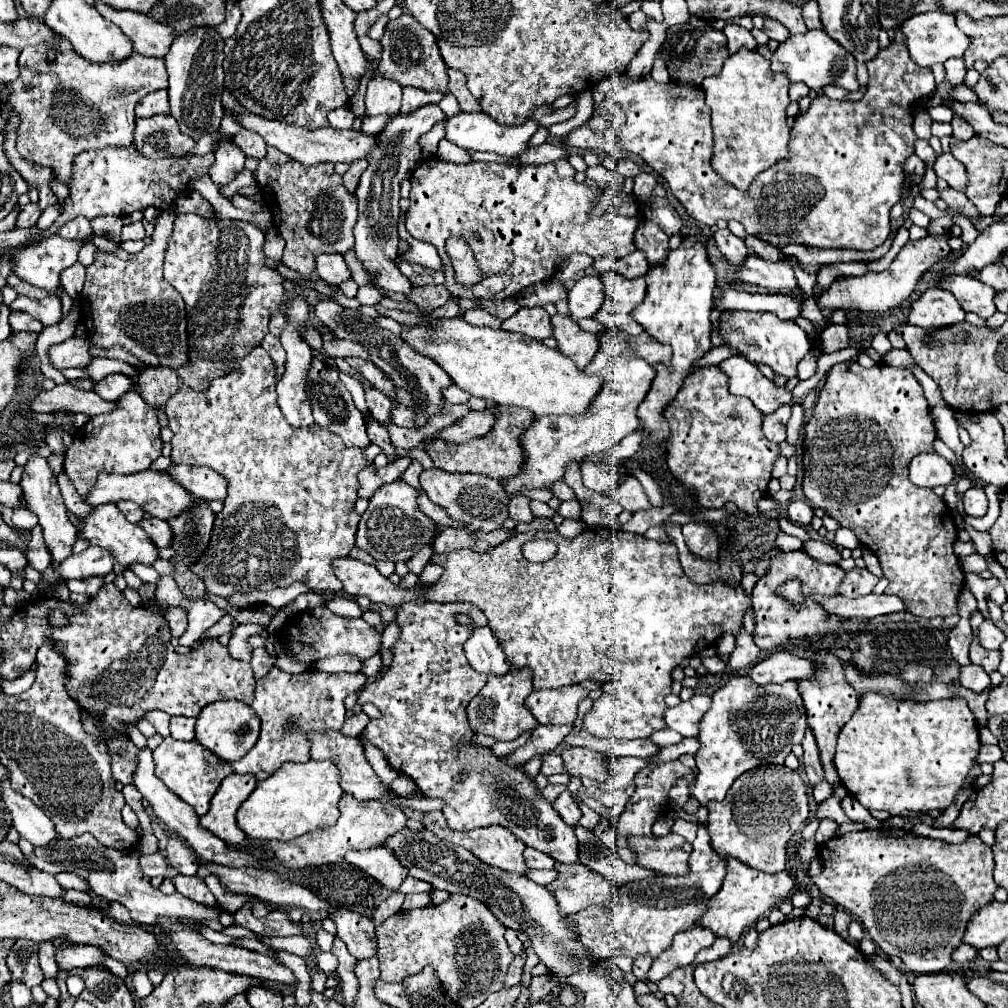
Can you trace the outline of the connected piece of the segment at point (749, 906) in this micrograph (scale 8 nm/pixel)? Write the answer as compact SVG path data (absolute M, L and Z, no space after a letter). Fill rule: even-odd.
M728 859L724 885L714 897L710 897L708 909L696 921L696 925L710 929L716 937L726 937L732 943L736 943L742 937L742 933L748 927L756 925L756 921L760 917L764 917L778 901L788 899L792 895L792 889L794 889L794 879L788 871L768 875L768 873L756 871L748 865L742 865L742 861L738 861L738 859Z

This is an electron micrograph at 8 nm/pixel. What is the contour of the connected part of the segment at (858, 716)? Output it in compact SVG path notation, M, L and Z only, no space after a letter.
M866 693L860 699L860 705L856 709L856 713L852 715L852 719L842 727L840 735L838 735L838 745L836 745L836 755L834 755L834 767L838 771L838 777L842 781L842 785L848 789L848 793L852 797L856 797L868 811L888 811L890 815L900 815L904 811L910 813L926 813L932 809L946 809L958 791L962 791L962 783L968 777L968 771L972 767L972 761L976 761L980 749L980 739L978 739L978 725L976 719L972 715L972 711L968 709L966 701L962 697L952 697L952 699L940 699L940 701L926 701L926 703L918 703L918 701L896 701L896 699L886 699L878 693Z

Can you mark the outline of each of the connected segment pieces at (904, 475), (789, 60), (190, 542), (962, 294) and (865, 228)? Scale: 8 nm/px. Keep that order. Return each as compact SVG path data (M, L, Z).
M846 361L828 371L812 415L806 421L802 443L802 491L810 505L814 509L824 509L840 527L852 529L860 543L878 557L884 577L890 581L884 593L900 597L906 603L906 611L926 619L956 615L958 595L964 587L964 573L954 555L954 543L958 539L954 513L932 489L918 487L908 477L908 463L912 457L932 451L934 439L936 429L928 401L910 369L884 363L864 369L858 363Z
M808 31L790 35L772 55L772 71L784 73L790 77L792 83L806 83L810 89L820 93L826 85L838 85L846 91L858 91L858 79L856 79L856 59L838 45L830 35L824 31Z
M202 501L202 505L198 505L198 509L186 509L186 513L180 513L178 517L170 519L170 529L174 533L174 541L170 543L170 547L176 551L176 555L170 559L174 571L172 571L172 577L174 581L178 583L182 595L186 599L192 599L192 601L198 601L198 599L204 599L206 597L206 585L204 581L192 573L190 565L194 565L194 561L198 561L198 557L206 551L206 545L210 541L210 533L212 533L212 525L214 525L214 511L210 509L210 505L206 501Z
M948 275L940 281L940 287L950 291L966 313L976 313L982 319L988 319L996 313L996 291L970 275Z
M900 29L894 31L896 39L890 47L880 49L878 55L866 63L870 81L864 99L858 103L850 101L832 101L826 95L812 99L812 105L806 113L798 113L792 127L790 139L790 161L780 161L770 169L762 171L750 189L738 191L730 183L714 175L710 167L712 157L712 125L710 125L710 107L704 101L704 93L694 85L674 85L658 83L652 77L632 79L626 73L616 73L602 79L594 91L604 95L604 101L596 105L594 111L608 107L620 107L626 115L624 127L608 127L606 131L592 131L588 123L582 123L566 137L562 145L568 149L580 151L600 151L614 161L619 162L625 153L634 153L646 161L658 175L666 179L672 195L680 201L690 217L712 227L718 219L730 221L736 219L744 225L748 235L754 235L774 247L782 245L808 245L818 249L858 249L870 251L880 247L890 233L890 209L900 201L900 187L906 179L904 161L914 153L916 133L912 131L914 117L910 115L910 105L916 99L926 97L936 89L934 75L928 67L916 65L906 49L904 35Z

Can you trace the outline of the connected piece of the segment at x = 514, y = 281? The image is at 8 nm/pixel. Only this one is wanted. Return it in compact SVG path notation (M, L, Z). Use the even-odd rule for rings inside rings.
M438 157L424 159L418 169L414 169L410 181L410 207L408 207L408 233L418 239L434 245L442 259L446 289L462 299L494 299L504 301L516 297L522 289L546 281L556 273L556 267L572 253L586 253L590 257L614 255L624 257L630 255L634 245L634 231L640 223L636 217L620 217L614 213L604 213L602 217L590 217L588 211L592 203L602 193L602 189L590 187L586 183L578 183L574 179L576 171L568 163L568 159L546 163L546 165L500 165L500 163L484 163L470 161L464 165L446 163ZM464 235L468 245L472 247L480 269L486 273L484 281L476 287L466 288L454 281L454 269L448 253L444 251L444 243L450 237Z

